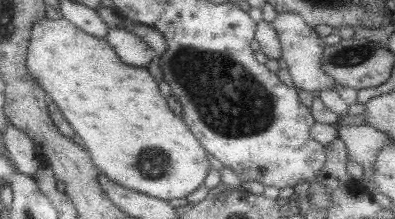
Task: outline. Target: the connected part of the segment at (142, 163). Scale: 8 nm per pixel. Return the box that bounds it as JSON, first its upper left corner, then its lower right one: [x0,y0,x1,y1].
[25,17,210,201]

